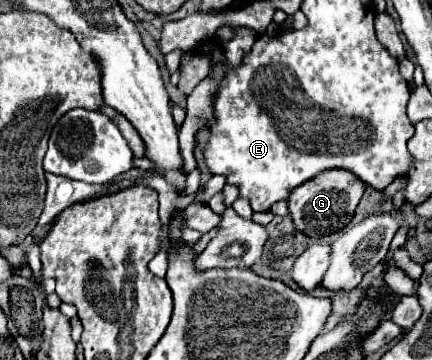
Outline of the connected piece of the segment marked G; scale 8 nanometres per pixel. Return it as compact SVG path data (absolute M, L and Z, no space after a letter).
M342 170L322 172L318 178L308 180L308 184L294 188L292 196L288 198L288 208L296 230L312 238L340 232L352 220L354 210L364 194L364 188L366 184L360 184L360 180L352 176L352 172L342 172Z

